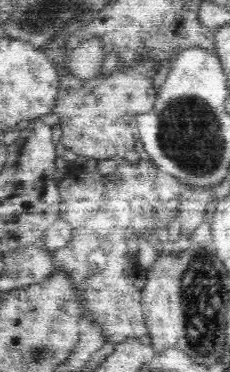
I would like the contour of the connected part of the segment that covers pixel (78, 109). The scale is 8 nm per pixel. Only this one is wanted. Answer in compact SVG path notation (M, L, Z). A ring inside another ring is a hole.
M142 55L130 67L116 68L115 74L101 74L88 81L78 79L73 73L60 77L59 93L51 112L59 117L63 135L60 142L65 149L96 160L121 161L138 141L138 115L150 111L156 101L150 77L154 77L159 67L159 61L149 55Z

